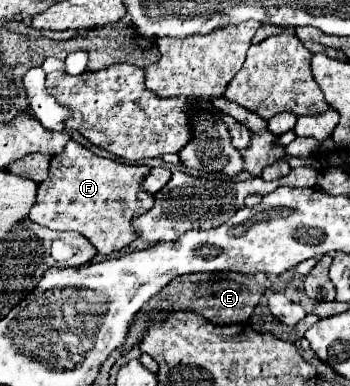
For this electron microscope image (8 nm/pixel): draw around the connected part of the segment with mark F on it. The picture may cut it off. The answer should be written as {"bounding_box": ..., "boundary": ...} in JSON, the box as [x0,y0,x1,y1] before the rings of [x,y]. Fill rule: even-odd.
{"bounding_box":[29,140,153,254],"boundary":[[[71,140],[59,156],[51,158],[49,176],[39,184],[37,202],[31,208],[29,218],[51,230],[75,230],[83,234],[99,254],[111,254],[129,246],[137,238],[131,218],[153,206],[153,194],[139,186],[147,172],[149,166],[101,158]]]}

